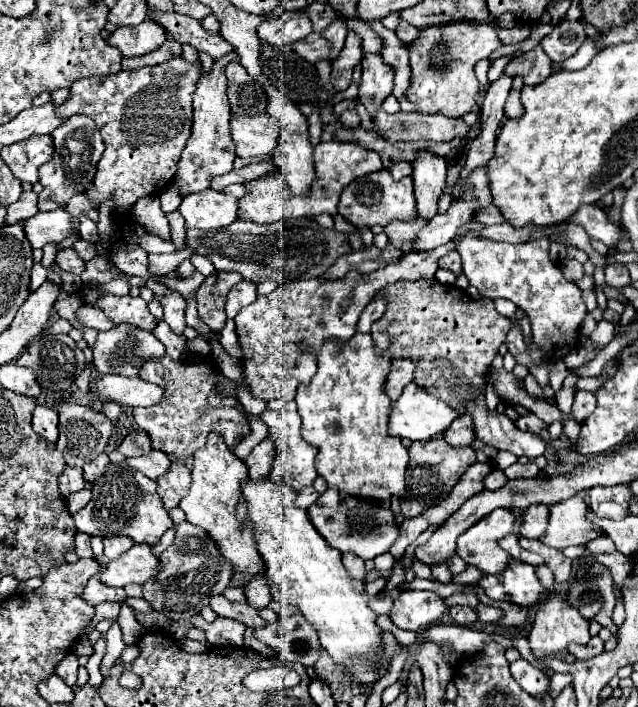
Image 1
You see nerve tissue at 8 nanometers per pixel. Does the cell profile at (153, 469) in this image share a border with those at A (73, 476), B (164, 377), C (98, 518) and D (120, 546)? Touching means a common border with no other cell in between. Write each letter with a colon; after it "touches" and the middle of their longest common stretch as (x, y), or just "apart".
A: apart
B: touches (163, 453)
C: touches (140, 471)
D: apart

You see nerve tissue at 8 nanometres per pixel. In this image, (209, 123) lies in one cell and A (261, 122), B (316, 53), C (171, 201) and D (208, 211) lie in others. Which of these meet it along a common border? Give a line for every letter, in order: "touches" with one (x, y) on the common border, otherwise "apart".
A: touches (231, 137)
B: apart
C: touches (178, 188)
D: touches (195, 191)

